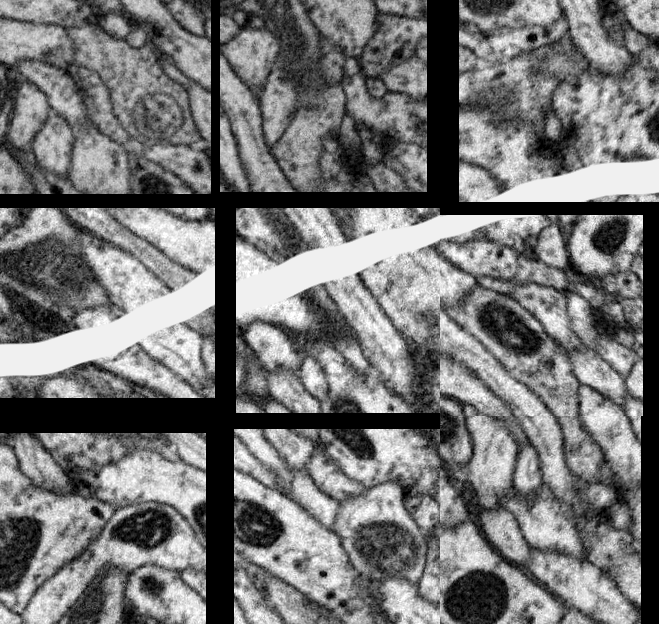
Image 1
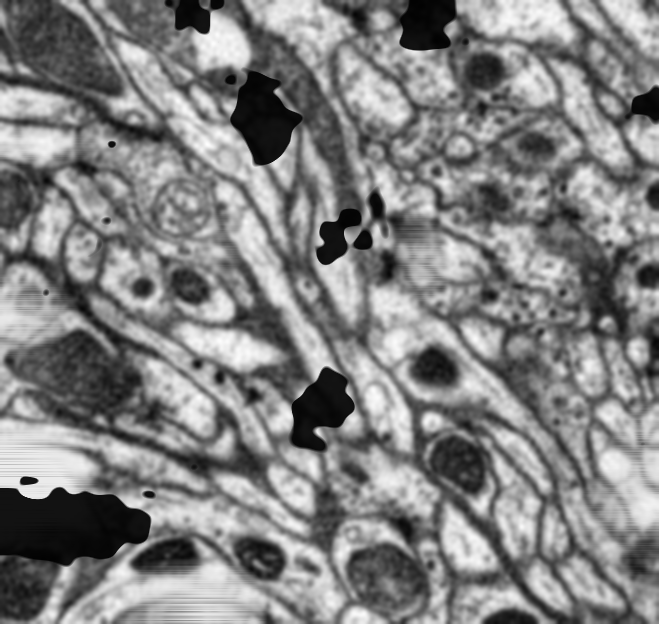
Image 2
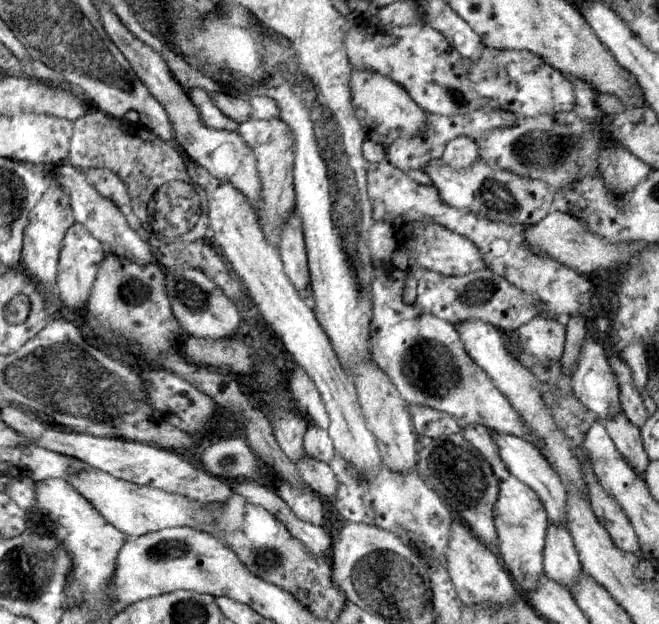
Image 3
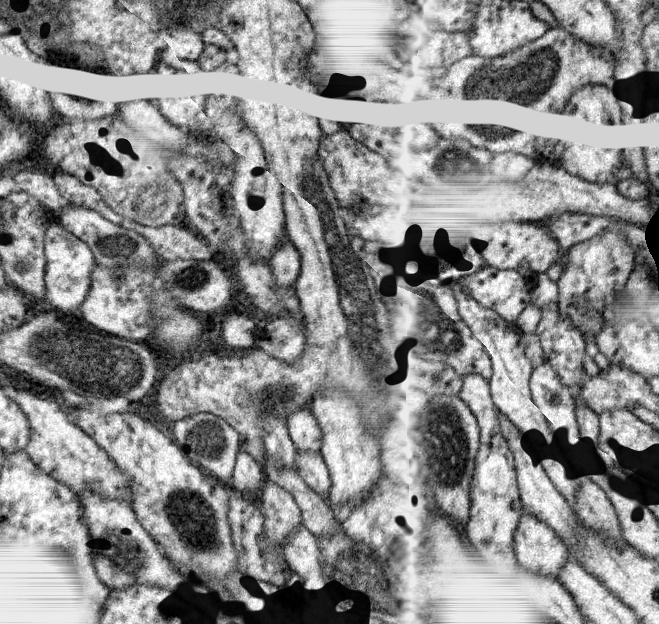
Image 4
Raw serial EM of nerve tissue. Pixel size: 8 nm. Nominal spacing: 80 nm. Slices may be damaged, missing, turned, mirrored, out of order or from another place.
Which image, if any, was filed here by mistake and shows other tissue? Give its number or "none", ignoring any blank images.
none

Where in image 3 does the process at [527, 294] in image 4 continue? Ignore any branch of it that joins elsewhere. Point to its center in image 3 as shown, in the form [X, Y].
[545, 338]

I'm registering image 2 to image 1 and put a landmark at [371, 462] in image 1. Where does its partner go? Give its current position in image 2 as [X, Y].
[367, 488]

